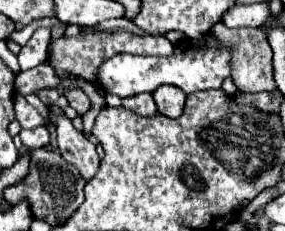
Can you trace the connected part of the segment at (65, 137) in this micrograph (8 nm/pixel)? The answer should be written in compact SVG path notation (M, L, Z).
M52 106L58 114L58 148L60 148L60 154L66 162L74 164L80 174L84 176L84 180L90 180L96 170L98 170L98 156L96 156L96 148L92 142L88 142L84 138L82 132L78 132L72 122L60 114L60 108L58 106Z

